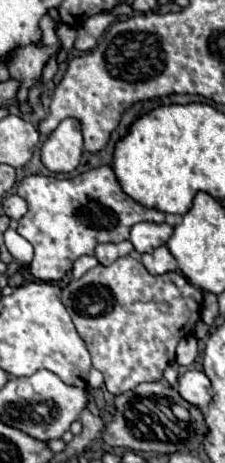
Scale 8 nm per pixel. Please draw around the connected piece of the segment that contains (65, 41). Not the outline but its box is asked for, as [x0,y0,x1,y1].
[56,25,76,63]

